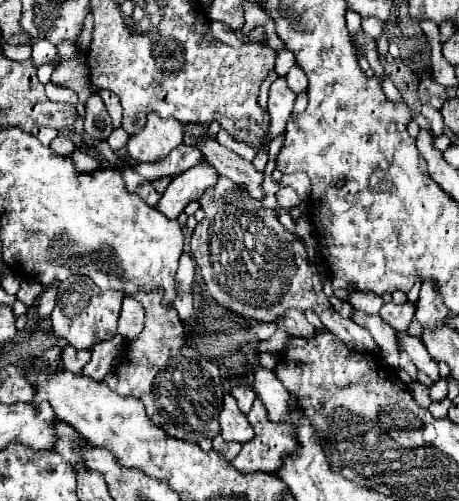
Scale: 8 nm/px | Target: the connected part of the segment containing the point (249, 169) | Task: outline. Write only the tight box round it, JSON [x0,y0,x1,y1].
[199,139,265,201]

